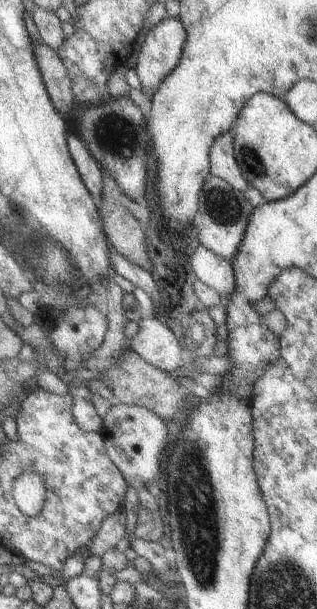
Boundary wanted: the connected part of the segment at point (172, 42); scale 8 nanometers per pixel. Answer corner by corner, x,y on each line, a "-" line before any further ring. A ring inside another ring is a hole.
167,17
145,36
139,48
138,63
133,69
146,95
151,96
175,69
181,59
186,37
185,26
179,17

